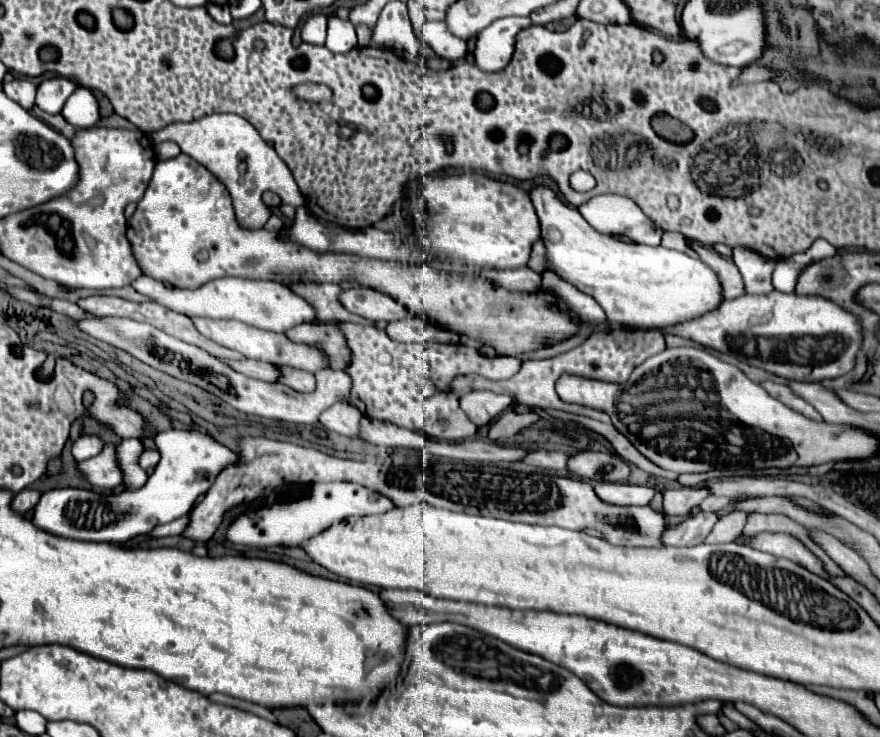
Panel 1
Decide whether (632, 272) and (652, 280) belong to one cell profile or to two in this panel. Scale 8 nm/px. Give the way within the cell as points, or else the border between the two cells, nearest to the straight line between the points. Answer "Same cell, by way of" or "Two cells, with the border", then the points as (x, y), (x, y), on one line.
Same cell, by way of (641, 278)

